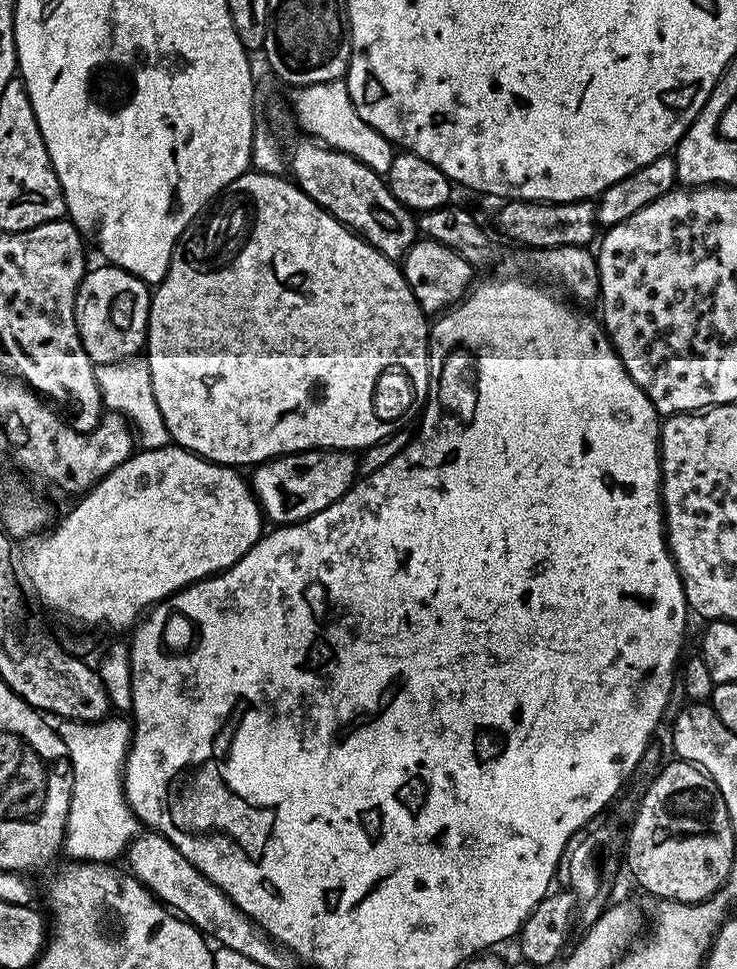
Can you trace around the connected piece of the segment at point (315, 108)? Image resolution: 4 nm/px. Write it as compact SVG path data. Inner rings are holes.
M343 79L321 84L305 84L293 92L296 93L292 96L292 104L290 103L291 115L308 131L305 133L309 137L319 138L327 147L337 148L339 152L358 158L375 172L388 173L394 155L393 145L357 114L350 98L350 90Z

